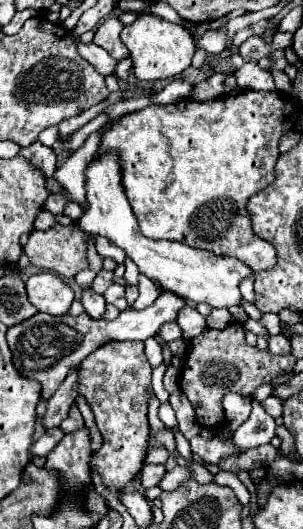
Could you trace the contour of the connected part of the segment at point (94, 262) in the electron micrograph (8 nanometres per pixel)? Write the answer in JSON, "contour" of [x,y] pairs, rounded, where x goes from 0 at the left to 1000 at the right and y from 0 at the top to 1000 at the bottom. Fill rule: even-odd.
{"contour":[[[300,444],[290,456],[287,484],[294,495],[294,509],[323,516],[337,507],[340,488],[320,478],[314,469],[317,446]]]}

